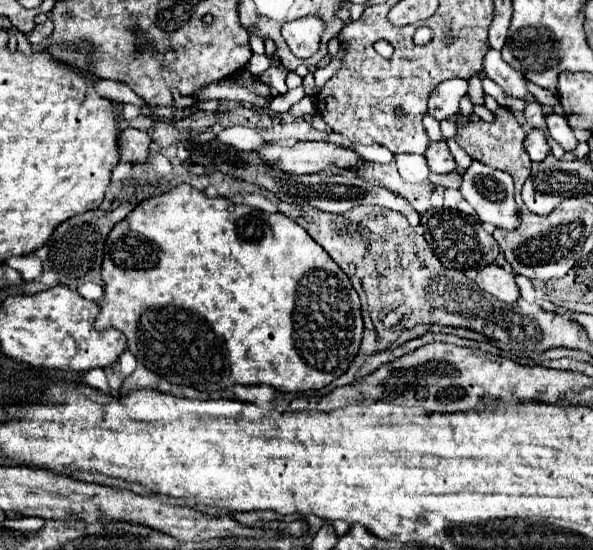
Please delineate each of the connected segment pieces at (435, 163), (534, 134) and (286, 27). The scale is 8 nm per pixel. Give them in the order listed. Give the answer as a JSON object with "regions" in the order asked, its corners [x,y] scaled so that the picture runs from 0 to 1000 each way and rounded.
{"regions":[[[[727,255],[717,273],[717,287],[720,287],[723,309],[734,316],[750,316],[767,309],[767,291],[761,291],[761,276],[750,255],[737,255],[737,258]]],[[[895,233],[895,240],[885,251],[885,273],[899,295],[919,291],[919,284],[929,276],[929,265],[919,255],[919,240],[909,233]]],[[[514,29],[477,44],[477,69],[491,95],[504,105],[521,105],[535,95],[535,80],[545,62],[545,40],[531,29]]]]}

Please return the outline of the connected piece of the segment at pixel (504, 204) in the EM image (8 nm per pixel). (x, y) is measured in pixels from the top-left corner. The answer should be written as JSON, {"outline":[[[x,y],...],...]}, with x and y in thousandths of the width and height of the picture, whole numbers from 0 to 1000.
{"outline":[[[798,295],[781,313],[781,331],[777,331],[774,349],[801,378],[804,396],[811,404],[831,407],[831,411],[852,415],[852,418],[865,418],[868,411],[875,411],[875,382],[872,382],[872,371],[865,364],[865,324],[855,313],[825,305],[811,295]]]}

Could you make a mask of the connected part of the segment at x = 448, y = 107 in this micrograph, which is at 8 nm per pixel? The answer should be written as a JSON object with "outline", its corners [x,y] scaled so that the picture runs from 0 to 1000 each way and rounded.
{"outline":[[[750,145],[723,175],[723,207],[737,218],[750,218],[774,204],[774,182],[788,167],[788,145]]]}

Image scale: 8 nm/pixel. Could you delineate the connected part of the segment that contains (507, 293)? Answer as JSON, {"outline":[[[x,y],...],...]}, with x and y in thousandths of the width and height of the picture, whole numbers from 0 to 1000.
{"outline":[[[825,480],[818,484],[808,498],[804,498],[804,509],[801,516],[825,531],[828,538],[835,538],[838,545],[845,549],[858,549],[865,553],[868,545],[879,542],[879,531],[875,531],[875,520],[868,513],[868,502],[862,495],[852,495],[845,484],[838,480]]]}

